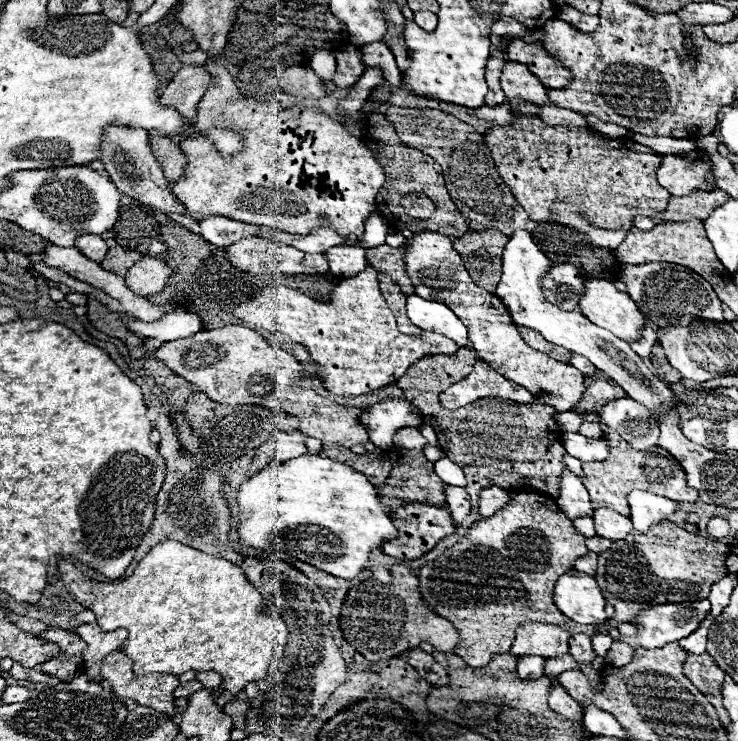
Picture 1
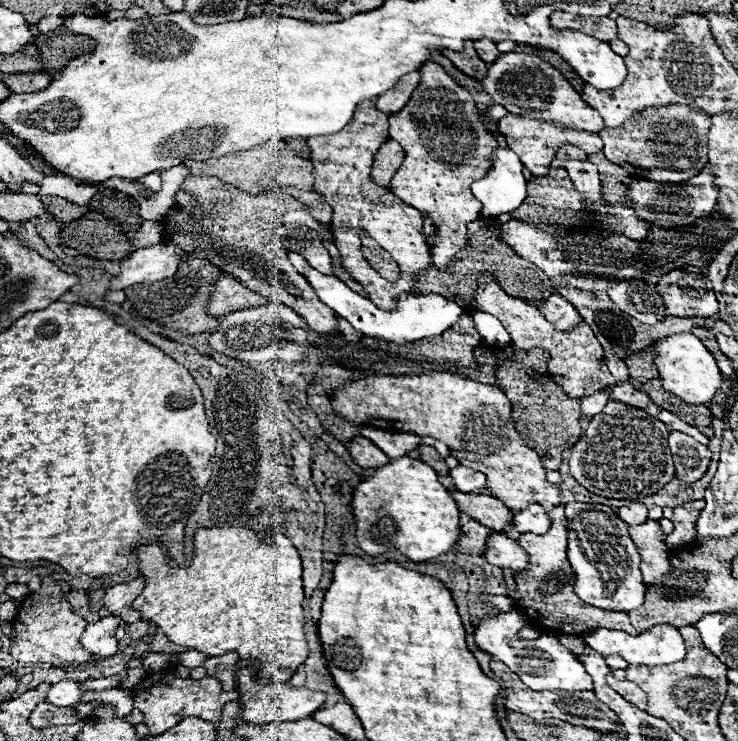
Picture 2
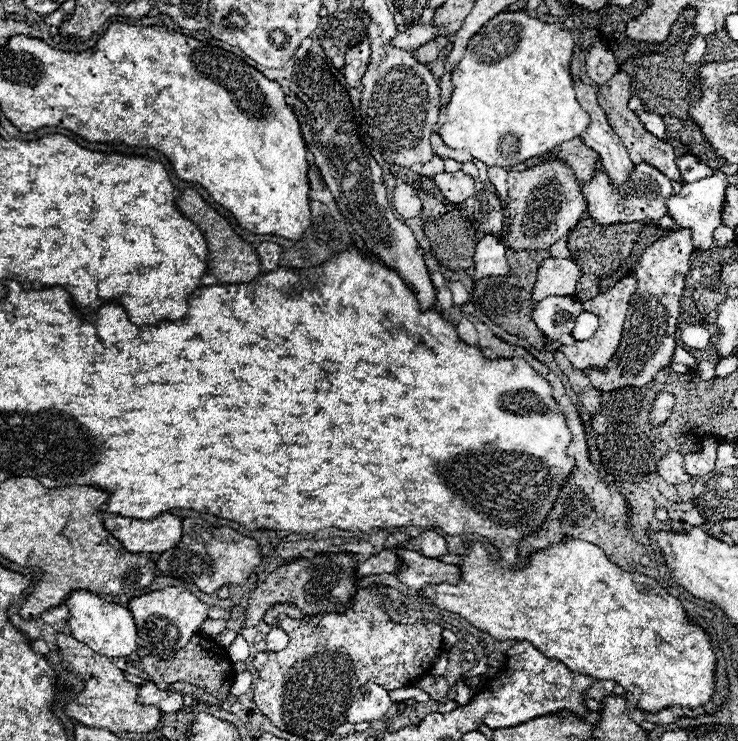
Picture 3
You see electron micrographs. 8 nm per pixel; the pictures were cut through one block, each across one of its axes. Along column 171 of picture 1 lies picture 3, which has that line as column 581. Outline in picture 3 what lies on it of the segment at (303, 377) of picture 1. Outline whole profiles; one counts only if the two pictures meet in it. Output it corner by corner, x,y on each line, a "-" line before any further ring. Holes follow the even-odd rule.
626,276
620,282
616,282
616,286
610,288
608,292
584,302
584,310
598,316
600,328
596,330
596,334
590,340
558,348
574,364
574,368
586,370
586,368
592,368
592,366
606,366
606,362
614,356
614,352
616,352
616,348
620,344
620,338
622,338
622,324
624,324
624,318
626,318
626,310
628,310
630,298
636,292
636,288
638,288
638,282
632,276

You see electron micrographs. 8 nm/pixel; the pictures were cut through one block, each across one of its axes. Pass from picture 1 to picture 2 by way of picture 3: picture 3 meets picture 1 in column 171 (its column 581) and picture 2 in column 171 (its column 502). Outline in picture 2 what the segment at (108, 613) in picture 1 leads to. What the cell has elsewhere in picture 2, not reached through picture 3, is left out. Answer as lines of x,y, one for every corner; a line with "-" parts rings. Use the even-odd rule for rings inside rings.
204,528
194,534
192,564
186,568
162,566
148,574
142,594
132,602
132,610
138,610
142,620
160,626
178,646
200,650
206,656
236,652
240,660
255,661
258,678
286,682
308,656
308,644
302,630
302,602
300,556
284,534
276,534
270,544
264,544
250,528

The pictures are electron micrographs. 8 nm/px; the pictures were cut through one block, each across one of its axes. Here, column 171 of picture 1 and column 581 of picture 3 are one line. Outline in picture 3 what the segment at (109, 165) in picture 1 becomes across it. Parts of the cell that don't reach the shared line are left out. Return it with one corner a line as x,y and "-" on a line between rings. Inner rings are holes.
544,160
530,170
508,172
508,208
498,240
510,248
550,248
566,236
586,212
586,198
572,168
562,160

